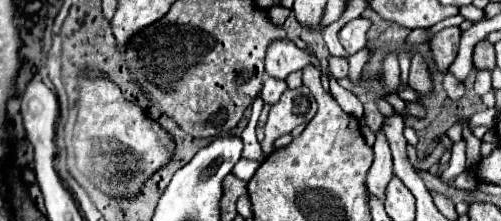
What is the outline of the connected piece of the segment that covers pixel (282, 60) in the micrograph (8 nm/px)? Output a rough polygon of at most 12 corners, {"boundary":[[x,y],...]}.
{"boundary":[[275,40],[265,58],[271,78],[321,62],[291,40]]}

